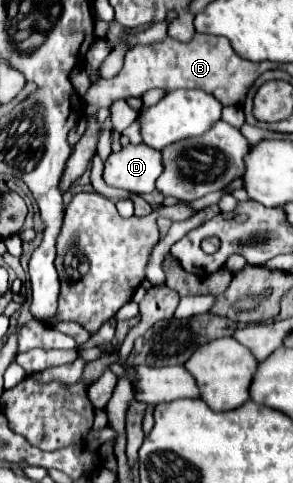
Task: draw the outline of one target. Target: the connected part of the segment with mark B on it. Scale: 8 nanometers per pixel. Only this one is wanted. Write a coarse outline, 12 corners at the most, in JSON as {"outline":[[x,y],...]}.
{"outline":[[226,37],[134,45],[82,95],[86,115],[150,89],[240,105],[264,63]]}

